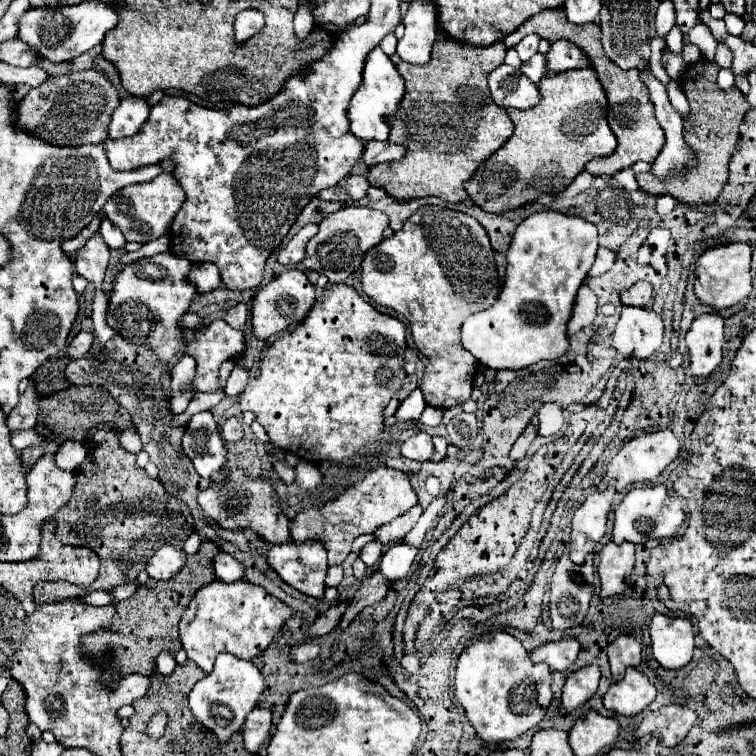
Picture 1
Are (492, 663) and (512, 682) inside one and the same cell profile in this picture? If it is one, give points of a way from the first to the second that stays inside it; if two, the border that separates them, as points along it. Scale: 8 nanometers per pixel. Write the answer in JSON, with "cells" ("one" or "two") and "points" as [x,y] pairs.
{"cells":"one","points":[[500,675]]}

